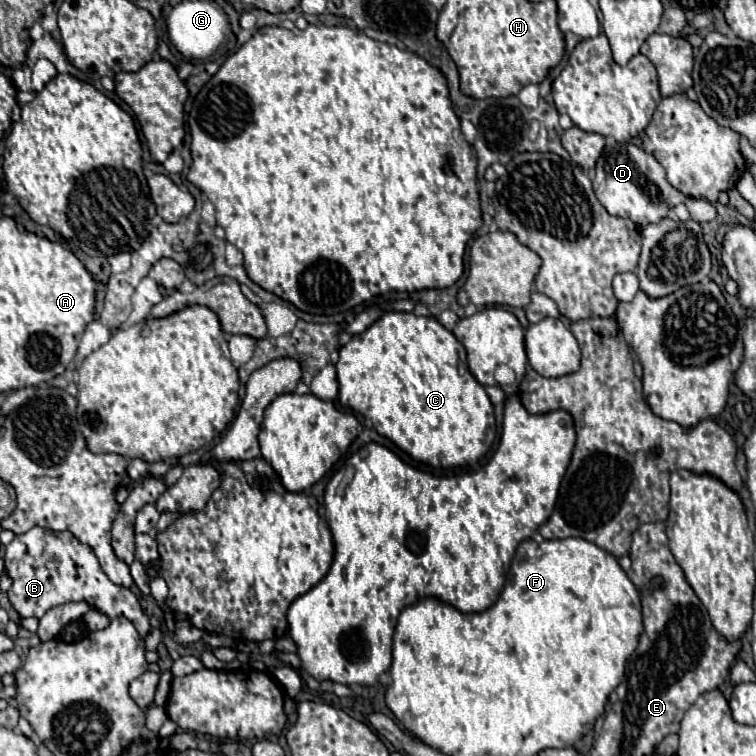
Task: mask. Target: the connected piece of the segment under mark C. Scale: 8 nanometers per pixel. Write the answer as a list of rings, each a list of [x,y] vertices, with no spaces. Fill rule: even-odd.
[[[384,313],[380,319],[376,319],[364,333],[360,335],[354,335],[346,345],[340,347],[338,351],[338,361],[336,361],[336,373],[338,373],[338,385],[340,385],[340,391],[338,391],[338,401],[342,407],[348,407],[356,413],[362,413],[366,419],[372,421],[374,429],[392,439],[402,451],[406,451],[408,455],[412,455],[416,461],[420,463],[426,463],[426,465],[432,465],[432,467],[460,467],[460,465],[472,465],[476,463],[478,459],[482,459],[488,449],[492,447],[490,443],[490,431],[494,427],[494,407],[484,391],[484,387],[474,379],[474,375],[468,371],[468,363],[466,363],[466,351],[464,347],[458,343],[458,339],[446,329],[442,327],[434,317],[418,317],[414,313]]]

